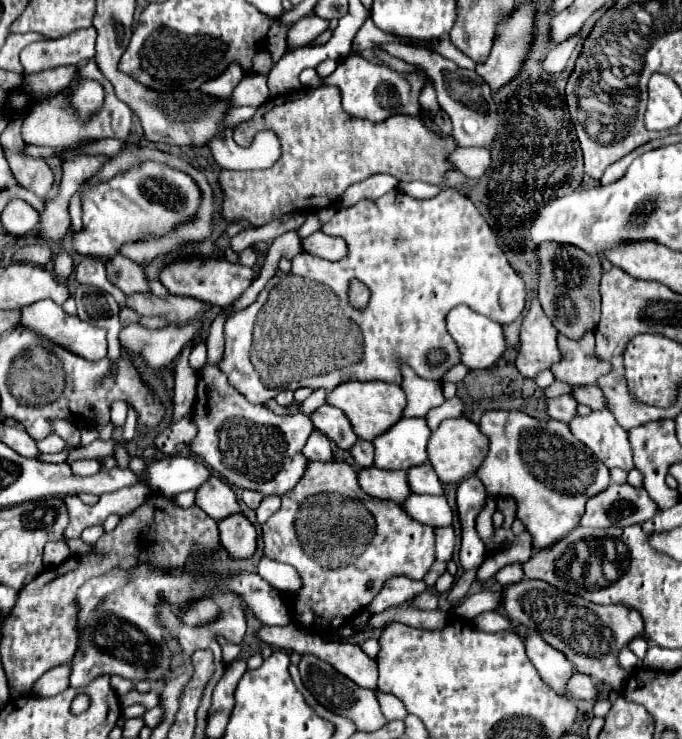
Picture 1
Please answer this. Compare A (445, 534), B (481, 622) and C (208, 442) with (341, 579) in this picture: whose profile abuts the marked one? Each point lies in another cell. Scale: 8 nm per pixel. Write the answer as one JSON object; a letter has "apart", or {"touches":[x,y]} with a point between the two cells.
{"A":{"touches":[433,545]},"B":"apart","C":{"touches":[298,481]}}

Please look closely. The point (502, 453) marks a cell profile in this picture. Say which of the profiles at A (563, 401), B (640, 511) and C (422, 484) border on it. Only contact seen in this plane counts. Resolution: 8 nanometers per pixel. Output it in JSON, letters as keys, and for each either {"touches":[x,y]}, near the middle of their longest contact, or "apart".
{"A":{"touches":[557,420]},"B":{"touches":[589,499]},"C":"apart"}

